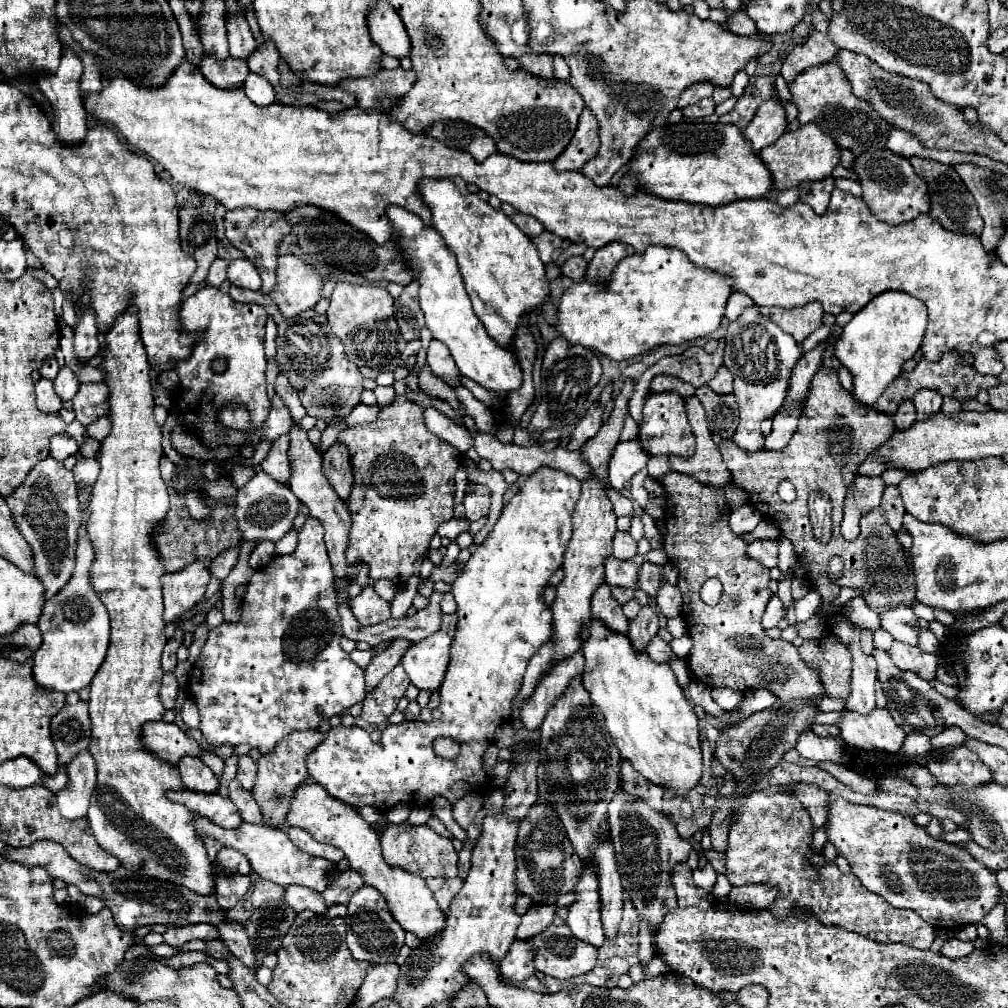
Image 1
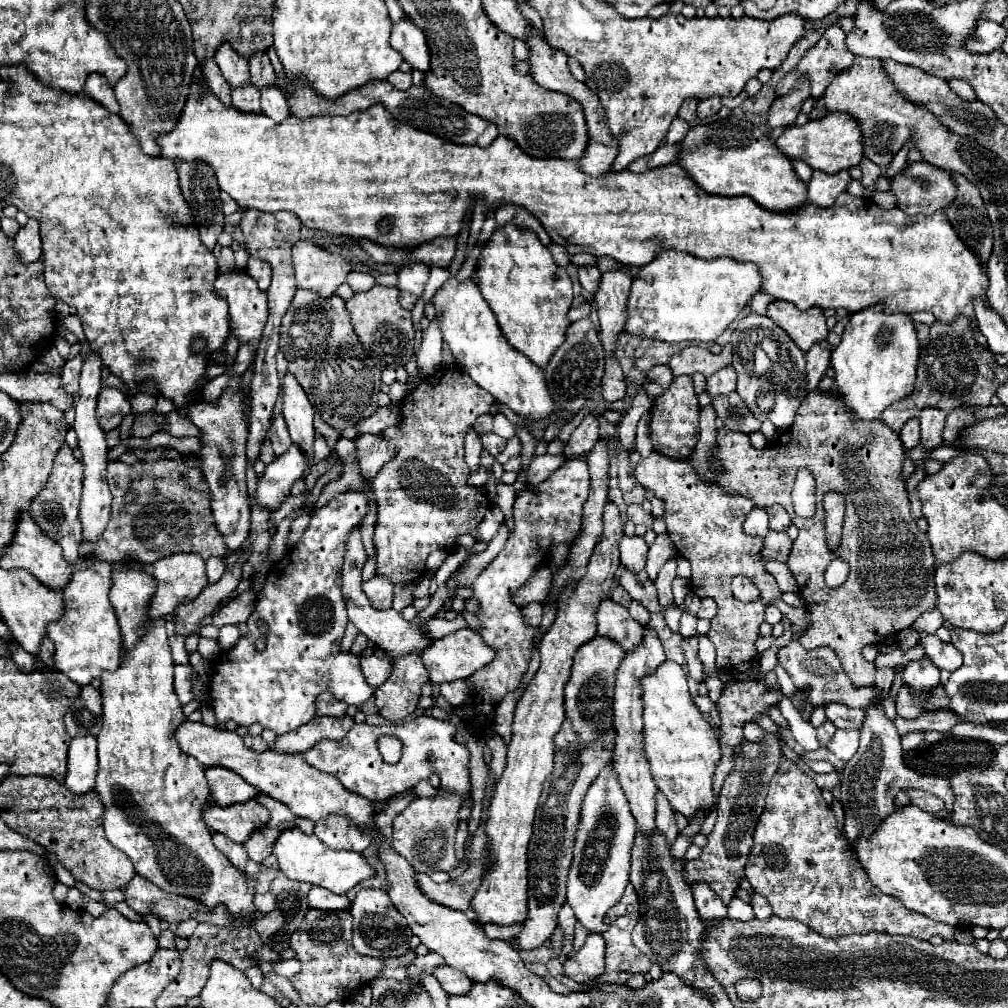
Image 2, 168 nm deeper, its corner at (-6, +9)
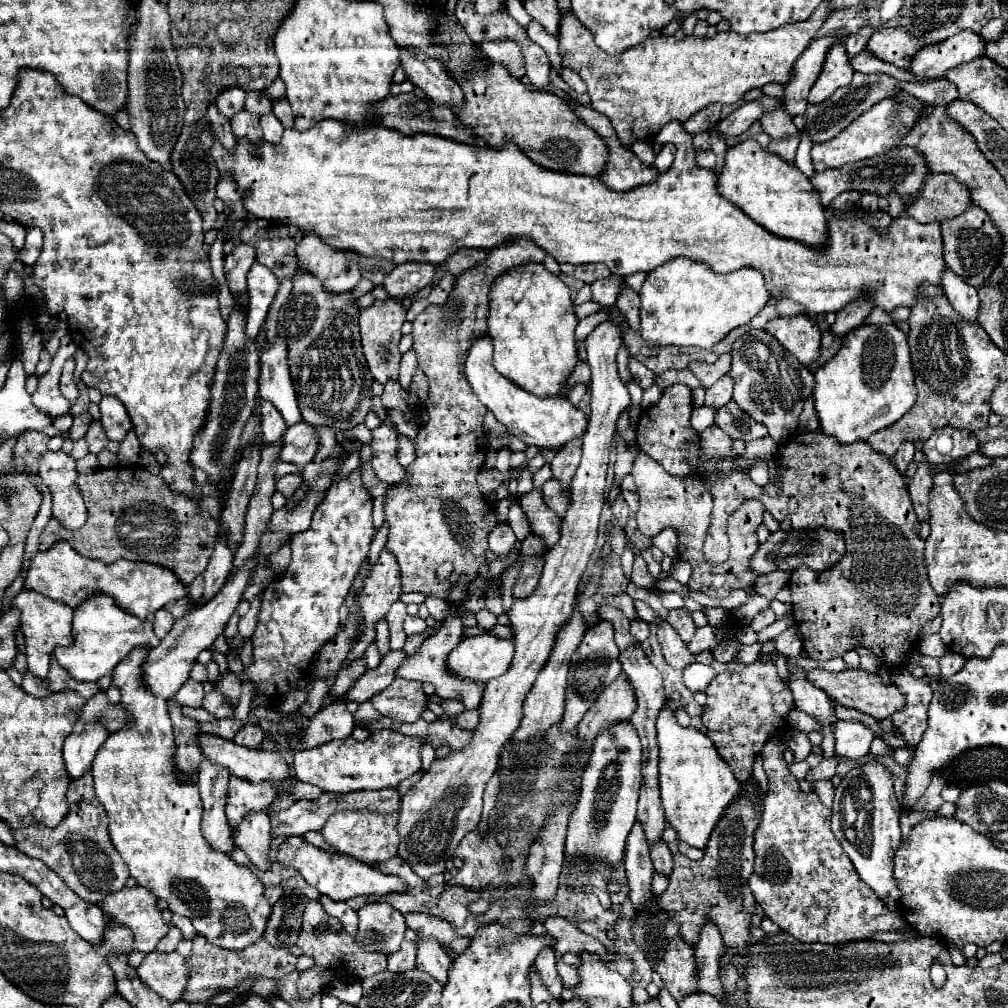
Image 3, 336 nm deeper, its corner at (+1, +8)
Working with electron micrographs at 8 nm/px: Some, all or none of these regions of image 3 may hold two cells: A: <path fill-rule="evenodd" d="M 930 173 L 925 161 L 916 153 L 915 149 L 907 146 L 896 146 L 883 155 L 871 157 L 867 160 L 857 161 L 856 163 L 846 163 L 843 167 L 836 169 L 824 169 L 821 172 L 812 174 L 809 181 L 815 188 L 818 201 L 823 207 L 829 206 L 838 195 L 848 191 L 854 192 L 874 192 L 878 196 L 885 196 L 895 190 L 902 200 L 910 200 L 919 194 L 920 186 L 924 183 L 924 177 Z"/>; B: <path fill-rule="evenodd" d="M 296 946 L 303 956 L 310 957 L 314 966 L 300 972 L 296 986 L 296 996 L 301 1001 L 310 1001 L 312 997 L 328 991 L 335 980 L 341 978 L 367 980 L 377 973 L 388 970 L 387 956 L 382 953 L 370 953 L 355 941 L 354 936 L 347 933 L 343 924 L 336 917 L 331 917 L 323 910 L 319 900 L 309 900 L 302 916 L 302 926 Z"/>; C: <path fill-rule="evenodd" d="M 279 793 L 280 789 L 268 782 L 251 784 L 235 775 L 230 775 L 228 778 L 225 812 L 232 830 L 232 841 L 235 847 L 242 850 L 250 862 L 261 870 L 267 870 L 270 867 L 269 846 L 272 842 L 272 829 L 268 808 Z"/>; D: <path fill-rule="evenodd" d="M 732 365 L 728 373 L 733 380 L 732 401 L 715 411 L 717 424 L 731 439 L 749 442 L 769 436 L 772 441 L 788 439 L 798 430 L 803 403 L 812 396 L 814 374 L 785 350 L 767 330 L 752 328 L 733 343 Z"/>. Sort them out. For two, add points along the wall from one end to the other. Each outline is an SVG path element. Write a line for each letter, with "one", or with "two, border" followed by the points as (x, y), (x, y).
A: one
B: one
C: two, border (267, 812), (261, 810), (249, 812), (232, 830)
D: two, border (732, 400), (756, 421), (761, 423), (767, 429), (768, 435)

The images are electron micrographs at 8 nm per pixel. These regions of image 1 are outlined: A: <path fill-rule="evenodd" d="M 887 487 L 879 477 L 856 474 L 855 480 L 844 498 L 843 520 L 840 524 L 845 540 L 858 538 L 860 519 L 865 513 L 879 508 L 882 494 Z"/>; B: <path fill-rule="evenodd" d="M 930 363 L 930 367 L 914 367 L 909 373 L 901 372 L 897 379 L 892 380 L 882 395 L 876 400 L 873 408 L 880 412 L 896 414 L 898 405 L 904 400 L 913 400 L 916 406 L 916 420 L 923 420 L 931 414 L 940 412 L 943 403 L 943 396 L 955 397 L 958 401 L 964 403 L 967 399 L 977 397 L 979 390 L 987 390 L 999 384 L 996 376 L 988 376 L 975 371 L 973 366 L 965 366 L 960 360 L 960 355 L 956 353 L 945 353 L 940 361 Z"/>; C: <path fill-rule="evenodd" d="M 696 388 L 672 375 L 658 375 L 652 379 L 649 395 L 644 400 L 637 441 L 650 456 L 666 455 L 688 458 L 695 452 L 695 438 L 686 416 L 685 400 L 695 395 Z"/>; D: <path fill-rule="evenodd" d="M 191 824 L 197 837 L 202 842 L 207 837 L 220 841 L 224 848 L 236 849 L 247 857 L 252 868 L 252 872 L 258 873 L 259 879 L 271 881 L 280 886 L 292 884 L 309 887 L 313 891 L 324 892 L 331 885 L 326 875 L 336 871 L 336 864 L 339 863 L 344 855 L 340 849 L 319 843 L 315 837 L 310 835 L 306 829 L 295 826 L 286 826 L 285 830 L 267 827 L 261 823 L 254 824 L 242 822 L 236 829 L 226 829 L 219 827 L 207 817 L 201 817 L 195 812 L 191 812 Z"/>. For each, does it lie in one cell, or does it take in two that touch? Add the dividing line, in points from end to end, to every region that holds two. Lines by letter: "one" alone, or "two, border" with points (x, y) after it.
A: one
B: two, border (943, 395), (935, 388), (925, 386), (913, 395), (913, 399)
C: two, border (649, 392), (673, 391), (678, 392), (685, 399)
D: two, border (285, 829), (286, 835), (299, 848), (314, 856), (327, 858), (335, 864)

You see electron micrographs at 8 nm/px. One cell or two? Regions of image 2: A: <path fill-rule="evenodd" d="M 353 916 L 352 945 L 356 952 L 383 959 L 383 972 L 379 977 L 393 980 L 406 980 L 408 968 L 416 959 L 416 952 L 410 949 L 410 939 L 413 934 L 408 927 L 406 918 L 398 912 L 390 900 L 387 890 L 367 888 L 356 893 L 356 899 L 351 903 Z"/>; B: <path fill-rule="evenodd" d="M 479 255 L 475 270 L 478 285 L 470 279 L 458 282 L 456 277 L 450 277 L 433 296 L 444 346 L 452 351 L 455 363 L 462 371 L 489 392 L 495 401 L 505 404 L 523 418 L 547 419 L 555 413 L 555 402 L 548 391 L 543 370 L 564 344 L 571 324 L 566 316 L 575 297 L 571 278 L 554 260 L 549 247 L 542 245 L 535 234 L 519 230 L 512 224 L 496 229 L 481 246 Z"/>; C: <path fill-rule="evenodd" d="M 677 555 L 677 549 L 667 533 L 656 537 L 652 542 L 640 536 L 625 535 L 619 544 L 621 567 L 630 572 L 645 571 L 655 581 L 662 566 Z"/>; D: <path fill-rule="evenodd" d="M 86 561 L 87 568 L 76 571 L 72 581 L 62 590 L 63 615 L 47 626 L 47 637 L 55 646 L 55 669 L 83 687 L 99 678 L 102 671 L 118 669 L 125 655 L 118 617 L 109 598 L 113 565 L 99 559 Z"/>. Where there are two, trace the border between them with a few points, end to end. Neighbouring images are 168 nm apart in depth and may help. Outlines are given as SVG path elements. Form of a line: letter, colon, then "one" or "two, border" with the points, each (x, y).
A: two, border (410, 950), (408, 949), (400, 955), (383, 959)
B: two, border (477, 285), (481, 298), (494, 314), (499, 329), (508, 343), (542, 371)
C: two, border (650, 542), (645, 561), (645, 570)
D: one

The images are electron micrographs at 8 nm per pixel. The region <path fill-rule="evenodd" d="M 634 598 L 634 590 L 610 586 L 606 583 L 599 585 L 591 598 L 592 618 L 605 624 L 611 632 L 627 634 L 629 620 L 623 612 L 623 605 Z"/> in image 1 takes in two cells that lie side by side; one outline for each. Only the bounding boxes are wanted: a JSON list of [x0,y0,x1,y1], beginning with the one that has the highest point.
[[591,583,629,634],[611,586,634,606]]

